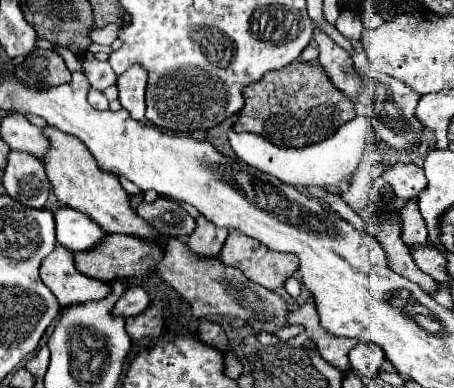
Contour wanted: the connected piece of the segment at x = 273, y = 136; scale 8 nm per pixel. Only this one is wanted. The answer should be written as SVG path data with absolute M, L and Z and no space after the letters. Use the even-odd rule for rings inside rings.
M293 62L291 66L285 66L285 70L269 72L261 82L247 86L243 94L245 106L239 112L233 130L259 134L285 148L321 142L355 116L353 102L331 84L323 68L313 66L311 62Z

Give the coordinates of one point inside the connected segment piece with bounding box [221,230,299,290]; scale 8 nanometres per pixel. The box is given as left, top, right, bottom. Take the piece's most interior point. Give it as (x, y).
(271, 269)

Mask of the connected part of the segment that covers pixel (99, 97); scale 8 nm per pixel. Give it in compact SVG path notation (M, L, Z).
M89 88L89 94L87 94L87 100L93 108L97 110L107 110L109 108L109 100L105 98L105 94L101 90L95 90L95 88Z

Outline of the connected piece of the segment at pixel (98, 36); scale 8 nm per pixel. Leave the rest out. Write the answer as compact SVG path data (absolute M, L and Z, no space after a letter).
M109 24L105 28L95 28L89 32L89 38L95 42L95 44L103 44L103 46L111 46L113 40L117 38L117 32L119 32L119 26L115 24Z

